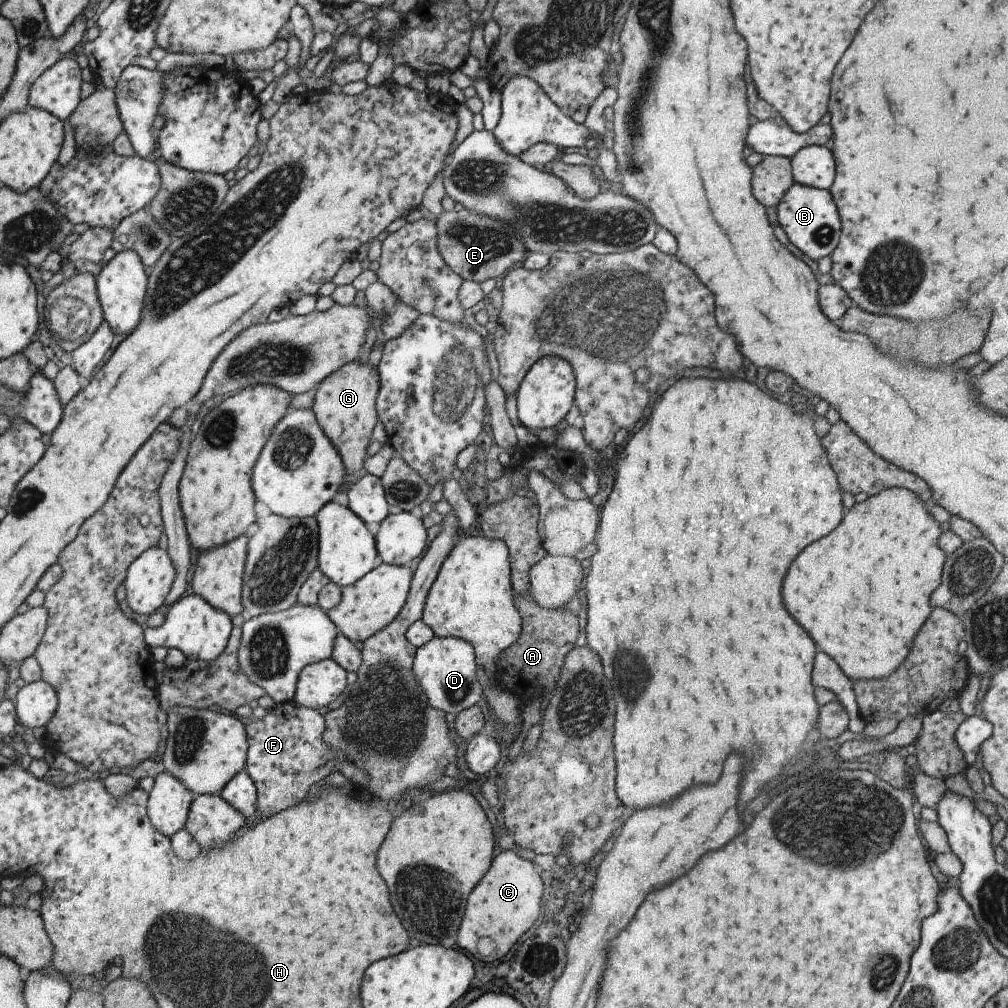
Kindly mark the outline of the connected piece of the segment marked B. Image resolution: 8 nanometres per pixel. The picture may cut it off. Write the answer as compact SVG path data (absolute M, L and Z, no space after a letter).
M794 182L775 206L777 222L785 232L788 242L801 251L806 258L819 260L829 256L837 246L840 235L839 215L828 190L816 189Z

